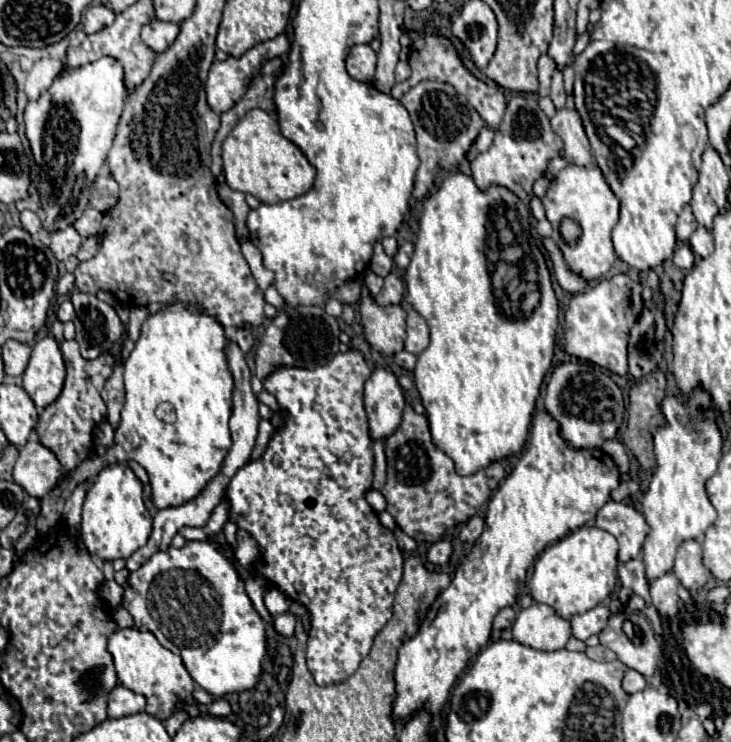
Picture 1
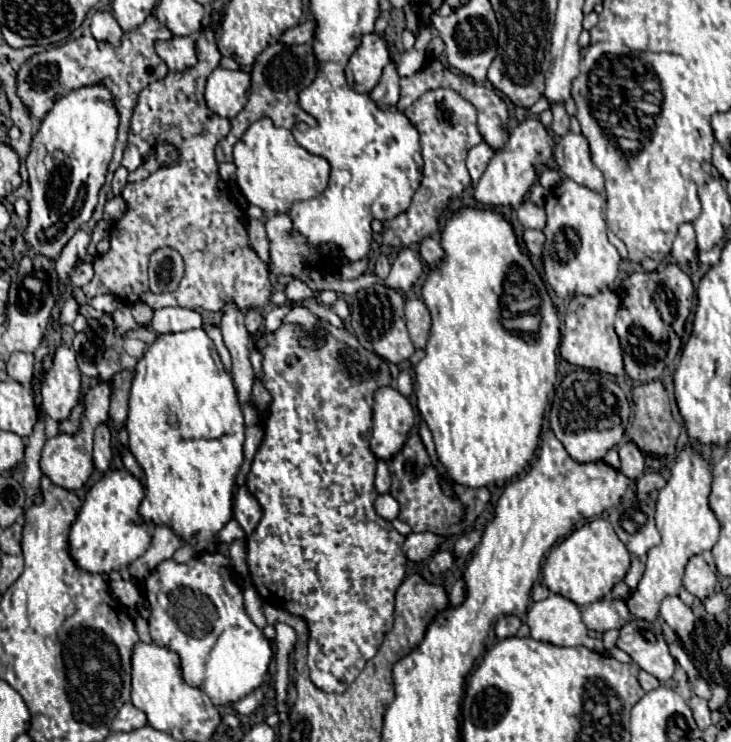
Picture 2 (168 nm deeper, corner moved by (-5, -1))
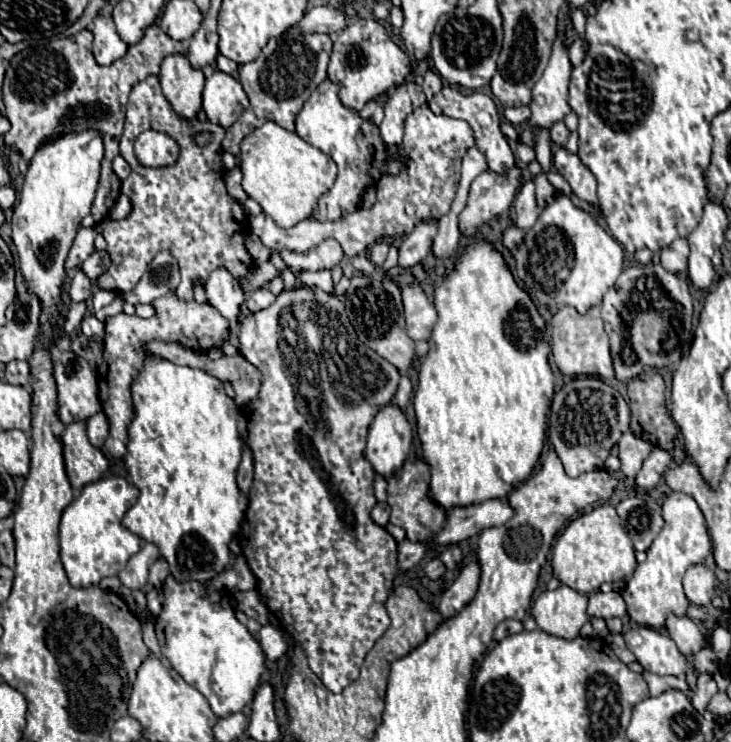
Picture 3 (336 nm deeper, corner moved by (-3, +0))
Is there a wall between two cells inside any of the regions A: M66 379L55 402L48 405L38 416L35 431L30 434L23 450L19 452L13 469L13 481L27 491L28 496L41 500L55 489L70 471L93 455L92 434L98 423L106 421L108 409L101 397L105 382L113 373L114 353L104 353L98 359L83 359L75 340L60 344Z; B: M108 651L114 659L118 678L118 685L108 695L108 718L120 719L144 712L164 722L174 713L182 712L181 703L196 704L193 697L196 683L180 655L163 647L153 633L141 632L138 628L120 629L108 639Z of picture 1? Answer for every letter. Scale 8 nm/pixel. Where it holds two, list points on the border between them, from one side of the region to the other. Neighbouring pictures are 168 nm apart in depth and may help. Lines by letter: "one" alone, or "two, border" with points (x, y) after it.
A: two, border (35, 431), (38, 440), (54, 453), (62, 465), (64, 475)
B: two, border (118, 684), (121, 683), (136, 691), (144, 698), (144, 711)

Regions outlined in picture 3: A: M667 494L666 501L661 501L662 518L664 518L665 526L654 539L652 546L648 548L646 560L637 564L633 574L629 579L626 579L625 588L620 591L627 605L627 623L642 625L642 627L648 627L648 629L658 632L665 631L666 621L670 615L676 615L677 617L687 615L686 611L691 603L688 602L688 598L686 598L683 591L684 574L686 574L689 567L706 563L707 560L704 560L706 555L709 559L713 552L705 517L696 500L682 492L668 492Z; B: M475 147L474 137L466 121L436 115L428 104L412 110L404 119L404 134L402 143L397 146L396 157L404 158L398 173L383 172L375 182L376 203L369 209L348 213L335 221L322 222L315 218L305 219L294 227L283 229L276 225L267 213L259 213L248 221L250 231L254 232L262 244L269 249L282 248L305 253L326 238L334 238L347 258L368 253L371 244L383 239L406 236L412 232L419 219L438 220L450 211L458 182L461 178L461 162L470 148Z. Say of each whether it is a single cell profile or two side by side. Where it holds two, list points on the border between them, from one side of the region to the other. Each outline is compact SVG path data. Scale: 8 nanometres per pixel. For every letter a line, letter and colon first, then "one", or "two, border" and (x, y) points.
A: one
B: one

